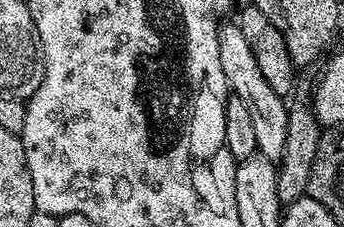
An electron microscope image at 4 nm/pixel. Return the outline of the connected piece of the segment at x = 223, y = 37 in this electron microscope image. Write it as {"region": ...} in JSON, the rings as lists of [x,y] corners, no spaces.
{"region":[[[219,22],[218,44],[220,45],[220,69],[224,69],[226,86],[233,94],[240,97],[240,101],[244,101],[244,105],[248,105],[248,110],[252,113],[252,129],[256,132],[256,145],[258,146],[257,154],[275,161],[281,160],[284,153],[284,137],[288,133],[288,117],[290,116],[287,100],[278,95],[276,89],[272,89],[272,85],[268,85],[268,81],[264,81],[264,75],[260,73],[260,67],[256,65],[256,57],[252,57],[251,46],[245,40],[244,33],[238,28],[237,22]]]}

